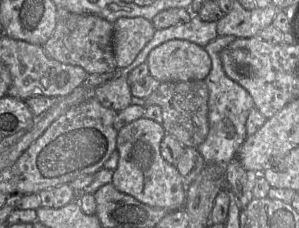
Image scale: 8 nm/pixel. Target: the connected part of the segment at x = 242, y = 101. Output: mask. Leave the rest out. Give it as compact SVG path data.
M234 35L218 36L204 47L212 61L211 71L205 79L209 89L209 132L206 139L197 146L197 149L206 163L216 164L224 169L227 169L228 164L237 157L242 144L246 140L248 136L246 121L249 112L255 107L254 100L249 92L230 79L222 66L220 52L236 39L237 37Z

